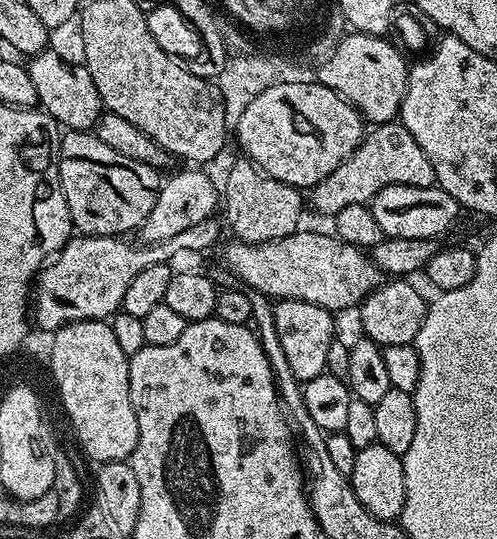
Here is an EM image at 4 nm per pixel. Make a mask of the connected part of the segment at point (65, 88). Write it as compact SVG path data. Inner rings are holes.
M44 50L30 57L26 70L33 78L33 86L37 86L38 107L48 112L56 124L72 132L86 132L98 125L105 109L87 67L67 64L57 54Z

